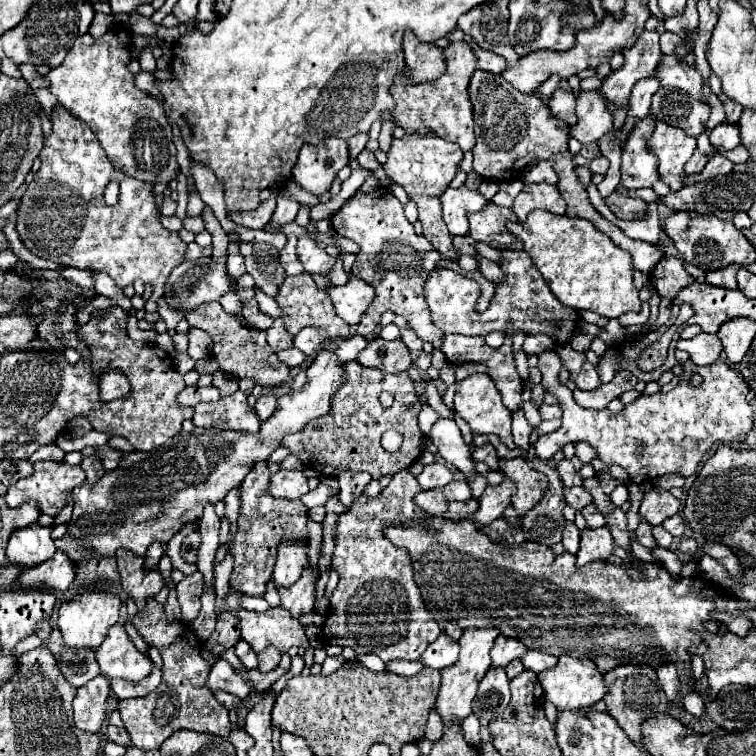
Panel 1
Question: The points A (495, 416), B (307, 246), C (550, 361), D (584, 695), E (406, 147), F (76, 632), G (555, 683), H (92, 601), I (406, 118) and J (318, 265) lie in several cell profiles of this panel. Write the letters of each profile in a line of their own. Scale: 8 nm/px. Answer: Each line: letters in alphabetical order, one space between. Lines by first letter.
A
B J
C
D G
E
F H
I

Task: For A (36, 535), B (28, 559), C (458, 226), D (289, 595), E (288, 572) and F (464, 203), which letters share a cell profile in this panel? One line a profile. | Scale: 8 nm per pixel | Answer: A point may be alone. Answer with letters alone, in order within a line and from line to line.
A B
C F
D
E

